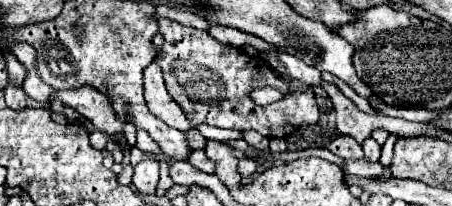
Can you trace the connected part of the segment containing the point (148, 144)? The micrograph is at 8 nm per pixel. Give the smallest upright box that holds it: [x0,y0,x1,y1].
[137,129,161,153]

